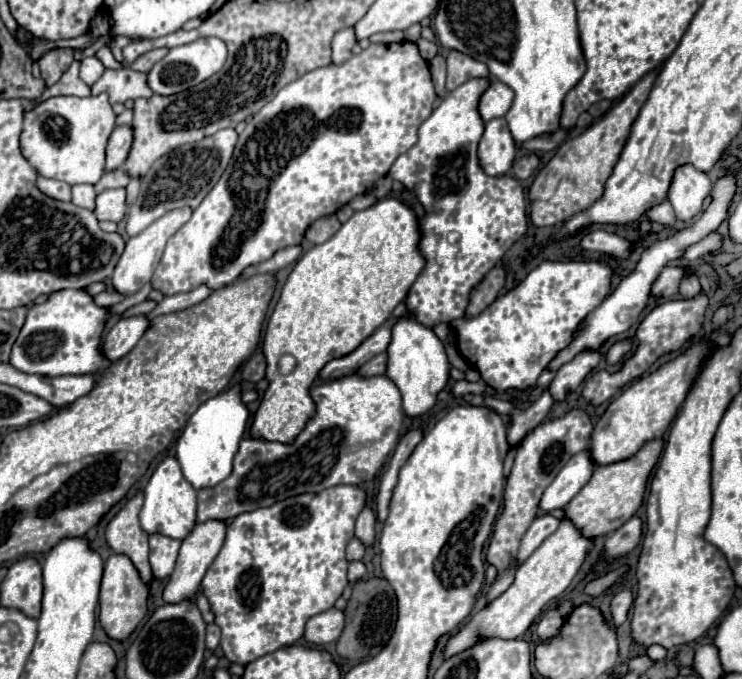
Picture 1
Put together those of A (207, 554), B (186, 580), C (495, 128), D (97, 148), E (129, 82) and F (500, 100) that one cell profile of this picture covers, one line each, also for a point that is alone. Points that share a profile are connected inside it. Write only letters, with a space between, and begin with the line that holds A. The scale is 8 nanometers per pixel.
A B
C
D
E
F

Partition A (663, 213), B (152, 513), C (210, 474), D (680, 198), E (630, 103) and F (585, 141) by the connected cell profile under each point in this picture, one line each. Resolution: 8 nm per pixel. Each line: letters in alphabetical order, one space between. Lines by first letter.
A
B
C
D
E F

